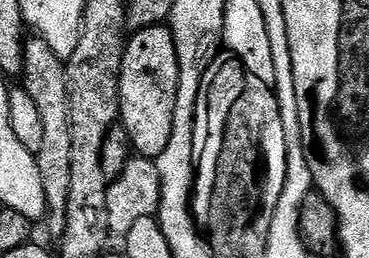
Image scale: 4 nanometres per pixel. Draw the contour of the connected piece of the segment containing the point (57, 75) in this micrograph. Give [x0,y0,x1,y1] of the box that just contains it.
[21,38,71,238]

